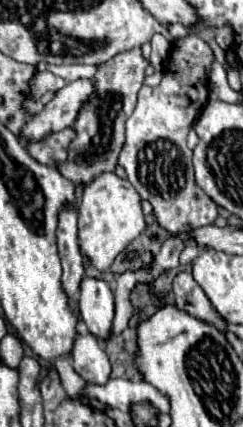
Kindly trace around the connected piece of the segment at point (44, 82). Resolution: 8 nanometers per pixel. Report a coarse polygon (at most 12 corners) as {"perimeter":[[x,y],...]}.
{"perimeter":[[38,72],[30,82],[28,96],[58,92],[66,82],[52,72]]}

